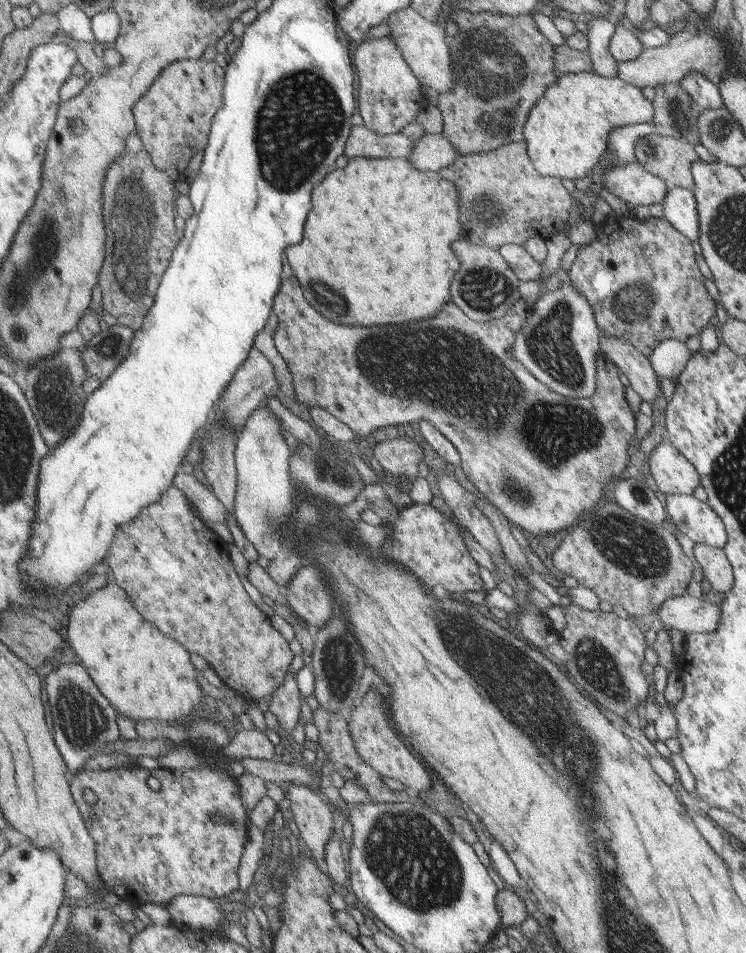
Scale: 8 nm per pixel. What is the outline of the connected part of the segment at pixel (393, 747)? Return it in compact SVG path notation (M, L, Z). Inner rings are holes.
M370 689L352 708L350 733L357 754L380 776L396 780L407 788L427 790L429 774L425 772L423 764L417 758L413 758L407 746L395 736L395 732L391 730L389 722L383 716L379 700L377 692Z

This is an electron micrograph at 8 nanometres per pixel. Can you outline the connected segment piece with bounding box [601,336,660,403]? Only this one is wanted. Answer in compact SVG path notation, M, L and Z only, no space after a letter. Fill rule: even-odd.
M603 336L601 347L605 358L614 362L620 372L625 374L640 400L651 403L660 393L660 386L647 356L623 338Z

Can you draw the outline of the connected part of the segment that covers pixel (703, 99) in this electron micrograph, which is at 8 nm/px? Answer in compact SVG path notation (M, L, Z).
M686 74L679 81L679 86L700 110L716 109L722 106L721 92L704 74Z

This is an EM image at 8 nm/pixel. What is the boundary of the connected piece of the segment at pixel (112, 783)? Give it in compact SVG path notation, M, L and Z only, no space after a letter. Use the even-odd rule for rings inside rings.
M193 765L187 770L162 767L149 770L139 766L98 771L85 768L69 775L72 793L98 844L100 877L125 901L167 906L175 896L182 894L224 900L239 888L237 872L246 847L246 832L254 828L251 823L249 827L247 825L247 806L241 794L239 777L235 778L235 774L211 769L211 766L196 769ZM233 787L239 788L239 794L231 794ZM217 812L226 816L228 821L215 823Z

